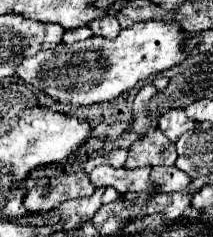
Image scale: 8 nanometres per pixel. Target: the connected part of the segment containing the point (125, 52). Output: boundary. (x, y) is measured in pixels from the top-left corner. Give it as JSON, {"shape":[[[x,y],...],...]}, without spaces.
{"shape":[[[144,20],[124,28],[114,40],[92,36],[74,44],[62,42],[52,50],[24,58],[16,70],[16,76],[32,84],[36,90],[50,94],[58,102],[70,102],[74,106],[108,102],[134,88],[140,80],[160,74],[186,60],[190,36],[192,34],[186,32],[176,20]]]}

